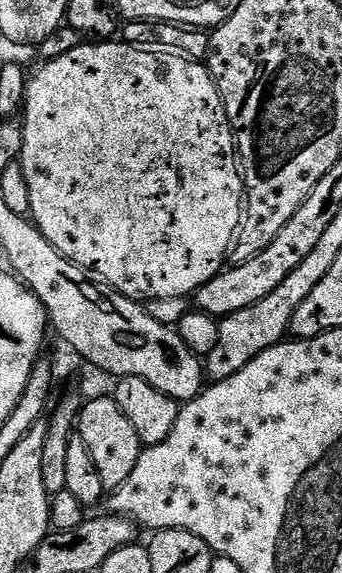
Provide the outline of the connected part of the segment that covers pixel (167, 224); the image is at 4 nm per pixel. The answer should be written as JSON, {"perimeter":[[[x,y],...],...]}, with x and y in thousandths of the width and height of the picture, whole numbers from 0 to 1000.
{"perimeter":[[[292,70],[278,77],[237,77],[193,96],[146,103],[91,124],[70,169],[64,215],[70,243],[53,277],[85,328],[91,386],[135,412],[135,419],[187,450],[228,461],[260,480],[330,499],[374,520],[550,520],[605,492],[626,489],[670,455],[696,414],[708,368],[719,360],[713,307],[696,288],[690,237],[667,213],[655,176],[632,141],[594,106],[564,105],[500,91],[459,91],[444,84],[380,80],[360,70]]]}

